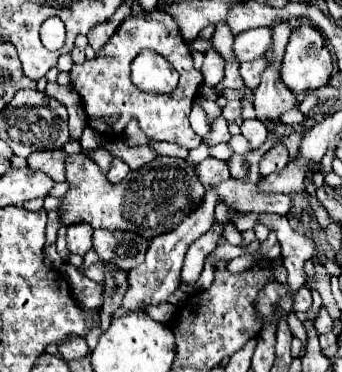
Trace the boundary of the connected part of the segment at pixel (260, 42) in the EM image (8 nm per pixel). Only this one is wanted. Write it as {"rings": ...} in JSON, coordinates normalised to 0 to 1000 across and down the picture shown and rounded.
{"rings":[[[749,73],[725,78],[684,99],[684,153],[696,169],[737,164],[772,148],[795,126],[795,78],[789,73]]]}

